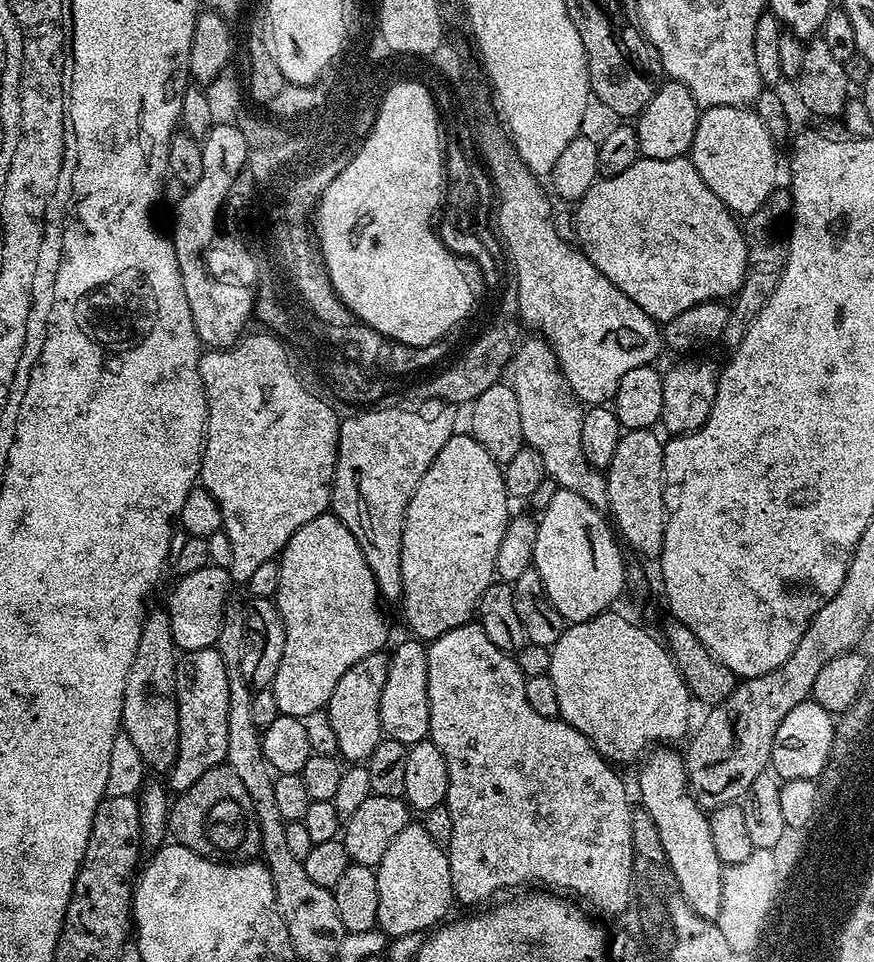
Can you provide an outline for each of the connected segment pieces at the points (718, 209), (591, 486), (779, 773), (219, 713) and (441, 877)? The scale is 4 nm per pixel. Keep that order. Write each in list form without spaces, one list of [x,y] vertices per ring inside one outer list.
[[[688,156],[666,158],[665,160],[641,158],[634,162],[634,166],[630,166],[630,170],[622,170],[622,174],[597,179],[596,184],[590,186],[590,190],[586,190],[584,197],[575,205],[574,219],[577,230],[576,244],[586,259],[602,275],[610,278],[610,282],[614,282],[614,286],[618,286],[618,290],[622,290],[622,294],[626,294],[626,298],[630,298],[630,302],[638,302],[638,306],[642,306],[642,310],[646,310],[646,314],[650,314],[652,319],[657,322],[673,320],[678,314],[682,314],[682,310],[693,308],[695,304],[701,304],[707,300],[723,301],[725,298],[735,297],[744,281],[746,242],[741,225],[733,212],[722,202],[722,198],[718,198],[718,194],[714,194],[714,190],[710,190],[710,186],[706,186],[706,182],[702,182],[702,174],[698,174],[698,170],[692,165]]]
[[[532,334],[529,340],[521,339],[518,351],[510,364],[510,383],[518,398],[518,414],[522,418],[522,434],[527,447],[542,454],[546,462],[547,477],[559,487],[582,494],[590,506],[608,508],[608,478],[599,468],[592,468],[582,454],[582,422],[585,409],[580,399],[570,390],[560,363],[547,340]]]
[[[803,700],[786,718],[782,718],[782,726],[778,726],[778,734],[774,734],[772,759],[770,768],[781,781],[816,780],[820,778],[827,766],[835,738],[837,721],[833,713],[818,706],[815,700]]]
[[[213,646],[183,653],[176,665],[176,705],[178,706],[178,758],[167,777],[167,787],[173,793],[184,792],[206,770],[227,761],[226,714],[230,710],[230,690],[222,654]]]
[[[410,822],[401,834],[390,842],[385,857],[376,866],[376,877],[378,878],[378,918],[377,927],[387,937],[406,936],[420,932],[426,928],[435,927],[443,921],[450,904],[454,902],[453,884],[450,882],[450,868],[447,851],[443,845],[436,842],[428,833],[423,823]]]

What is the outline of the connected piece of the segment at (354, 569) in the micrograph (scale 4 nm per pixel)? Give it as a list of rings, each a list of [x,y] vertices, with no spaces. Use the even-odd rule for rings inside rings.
[[[325,514],[306,522],[306,526],[299,528],[290,538],[290,542],[286,542],[283,552],[278,557],[278,563],[280,565],[280,577],[278,578],[278,590],[274,597],[274,603],[277,610],[280,611],[280,617],[284,623],[284,649],[282,650],[282,662],[278,662],[278,674],[274,674],[270,690],[274,694],[274,702],[278,702],[278,710],[281,716],[303,718],[306,714],[321,711],[327,705],[330,694],[334,694],[334,686],[338,686],[338,678],[342,678],[342,674],[346,674],[346,670],[350,670],[350,666],[354,666],[354,662],[362,662],[362,658],[379,652],[385,647],[383,644],[388,640],[388,628],[384,625],[383,614],[380,613],[382,597],[376,588],[374,574],[354,538],[354,534],[350,534],[350,530],[336,515]]]

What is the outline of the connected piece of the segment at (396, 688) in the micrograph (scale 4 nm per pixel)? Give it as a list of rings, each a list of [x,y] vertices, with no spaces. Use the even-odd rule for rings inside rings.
[[[407,638],[390,652],[386,686],[380,699],[380,731],[387,739],[409,746],[429,739],[428,650],[421,641]]]

